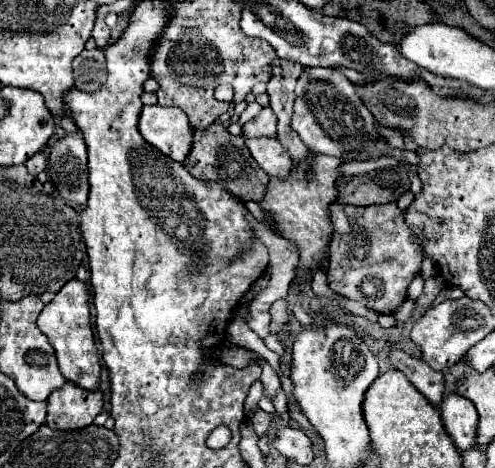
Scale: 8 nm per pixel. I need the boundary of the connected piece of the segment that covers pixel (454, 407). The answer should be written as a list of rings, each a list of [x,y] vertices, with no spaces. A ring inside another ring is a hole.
[[[453,393],[447,395],[441,403],[441,419],[459,451],[469,451],[477,445],[479,415],[469,399],[461,399],[461,395]]]

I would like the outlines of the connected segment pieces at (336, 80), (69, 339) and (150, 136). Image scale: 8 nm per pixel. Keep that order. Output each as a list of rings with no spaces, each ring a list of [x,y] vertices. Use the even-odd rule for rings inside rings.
[[[311,67],[301,73],[301,79],[295,89],[295,111],[291,127],[301,137],[301,141],[315,155],[339,157],[345,161],[375,161],[379,157],[393,157],[397,161],[407,161],[417,165],[417,155],[407,149],[393,147],[381,133],[369,113],[355,93],[353,83],[335,69]]]
[[[71,279],[61,287],[51,303],[47,303],[37,319],[37,327],[47,335],[51,347],[55,349],[61,373],[79,383],[83,389],[97,389],[99,381],[99,349],[93,339],[91,329],[91,313],[89,313],[89,289],[83,281]]]
[[[145,105],[139,115],[139,133],[173,161],[183,161],[191,149],[193,127],[179,107]]]

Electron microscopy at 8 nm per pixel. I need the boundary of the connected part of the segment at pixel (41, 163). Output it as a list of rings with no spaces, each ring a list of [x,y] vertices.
[[[39,151],[37,155],[33,155],[27,163],[25,163],[25,167],[27,167],[27,171],[31,173],[31,175],[39,175],[43,169],[45,169],[45,155]]]

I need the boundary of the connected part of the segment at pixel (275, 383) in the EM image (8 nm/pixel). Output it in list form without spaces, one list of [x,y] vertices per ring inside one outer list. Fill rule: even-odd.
[[[261,359],[259,363],[261,363],[261,369],[263,369],[261,381],[263,381],[263,385],[265,385],[265,395],[267,395],[267,399],[273,399],[273,397],[281,391],[281,379],[279,379],[279,375],[265,363],[265,359]]]

